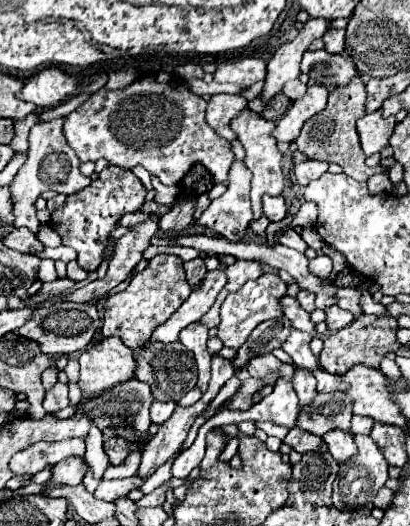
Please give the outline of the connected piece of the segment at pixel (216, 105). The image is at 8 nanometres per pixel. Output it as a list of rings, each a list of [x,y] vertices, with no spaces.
[[[215,94],[207,104],[207,124],[217,136],[225,138],[229,144],[237,140],[229,122],[247,106],[247,100],[239,94]]]

